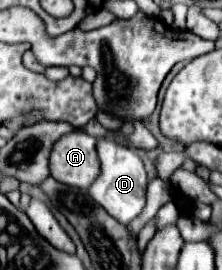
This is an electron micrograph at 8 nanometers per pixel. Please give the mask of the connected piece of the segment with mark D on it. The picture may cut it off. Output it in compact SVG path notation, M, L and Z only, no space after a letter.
M100 139L98 145L96 145L96 149L98 149L102 173L96 179L96 183L92 183L92 187L88 189L88 193L114 219L120 219L120 223L128 225L130 221L134 221L144 211L144 205L146 205L146 185L148 185L148 177L146 177L144 163L142 163L142 159L138 157L138 153L134 149L124 147L124 145L116 143L116 141Z

